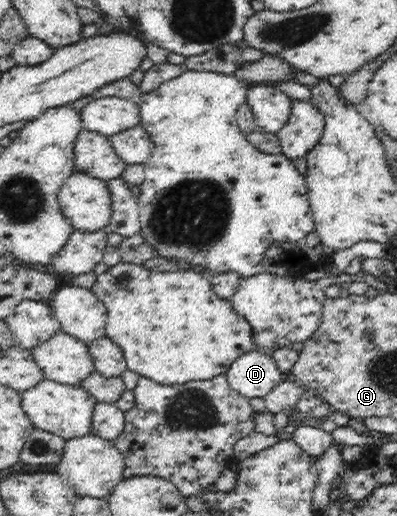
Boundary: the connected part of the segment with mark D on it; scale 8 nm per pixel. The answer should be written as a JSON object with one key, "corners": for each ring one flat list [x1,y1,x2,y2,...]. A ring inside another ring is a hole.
{"corners":[[257,350,239,356,225,375,233,390,249,398,264,398,283,382,276,360]]}

